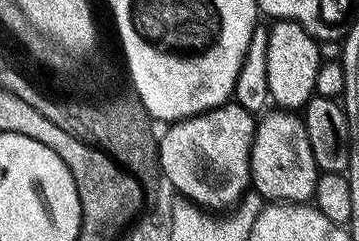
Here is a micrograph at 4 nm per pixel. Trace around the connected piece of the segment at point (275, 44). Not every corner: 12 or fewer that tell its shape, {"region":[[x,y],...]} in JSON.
{"region":[[287,19],[268,27],[270,103],[315,96],[319,40]]}

